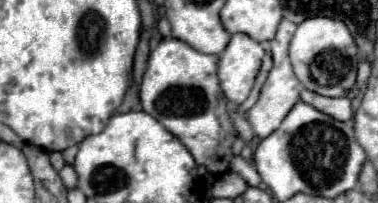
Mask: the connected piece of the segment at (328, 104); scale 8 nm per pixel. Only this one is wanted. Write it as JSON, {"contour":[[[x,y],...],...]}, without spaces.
{"contour":[[[302,90],[300,98],[304,102],[310,102],[310,106],[314,106],[316,110],[322,110],[324,114],[330,114],[332,118],[336,118],[340,122],[346,122],[348,118],[352,118],[352,106],[350,106],[348,96],[342,96],[342,98],[326,98],[326,96],[314,94],[312,90]]]}

